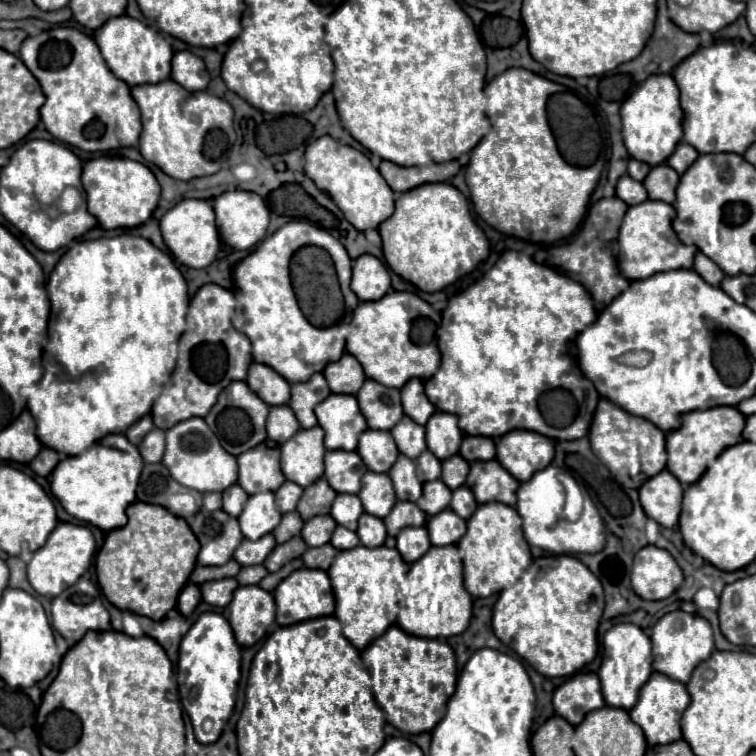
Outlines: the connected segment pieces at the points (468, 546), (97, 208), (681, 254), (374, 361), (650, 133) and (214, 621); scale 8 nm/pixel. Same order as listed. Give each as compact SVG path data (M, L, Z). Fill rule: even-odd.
M489 502L489 504L485 504L485 506L479 506L477 510L475 510L475 514L473 514L473 518L469 518L467 520L467 532L465 532L465 536L459 540L459 550L461 550L461 556L463 556L463 570L465 570L465 588L467 588L467 592L473 596L473 598L489 598L491 594L497 594L497 592L501 592L501 590L505 590L505 588L509 588L509 586L513 586L519 578L521 578L521 574L529 568L531 563L533 562L533 558L531 552L529 552L529 544L525 542L525 538L523 538L523 530L521 530L521 516L517 514L517 510L515 508L511 508L511 506L501 506L501 502Z
M99 156L84 163L81 184L87 194L89 212L97 218L99 226L105 230L115 228L137 228L145 224L159 202L159 184L153 172L141 162L129 158L109 158Z
M645 200L641 206L631 206L623 218L619 230L619 254L617 264L627 280L643 280L657 272L693 268L693 258L697 254L697 246L687 246L679 242L671 222L675 218L675 208L667 202Z
M391 290L377 302L359 302L351 315L345 350L361 362L367 378L383 386L401 388L411 378L429 380L437 372L441 352L433 342L433 324L437 326L439 314L417 294Z
M669 74L649 76L621 106L623 142L631 158L657 166L665 162L683 138L683 110L679 106L679 88Z
M205 612L197 618L191 630L183 636L177 663L177 683L181 704L191 718L195 738L201 744L213 744L227 724L235 700L237 700L237 682L241 678L241 646L229 630L229 622L217 612ZM211 720L213 730L203 732L203 722Z

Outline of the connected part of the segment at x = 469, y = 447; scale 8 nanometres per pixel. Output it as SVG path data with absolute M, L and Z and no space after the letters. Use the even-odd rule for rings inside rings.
M465 436L459 454L467 462L477 462L477 460L489 460L495 458L495 444L491 438L481 438L481 436Z

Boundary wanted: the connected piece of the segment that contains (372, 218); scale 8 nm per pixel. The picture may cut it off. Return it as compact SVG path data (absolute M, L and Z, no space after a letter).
M321 136L307 146L303 170L319 190L331 196L331 200L343 212L345 220L359 232L377 228L385 218L393 214L393 190L385 186L385 180L381 174L377 174L377 168L371 164L371 160L363 152L345 146L331 136Z

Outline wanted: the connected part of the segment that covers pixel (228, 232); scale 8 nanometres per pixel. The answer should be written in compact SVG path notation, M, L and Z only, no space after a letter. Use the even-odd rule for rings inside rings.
M233 190L233 192L223 192L213 200L215 216L217 216L217 228L221 234L221 240L235 248L235 250L249 250L255 244L259 244L265 238L267 226L269 226L269 210L263 202L263 198L255 192L245 192L245 190Z

